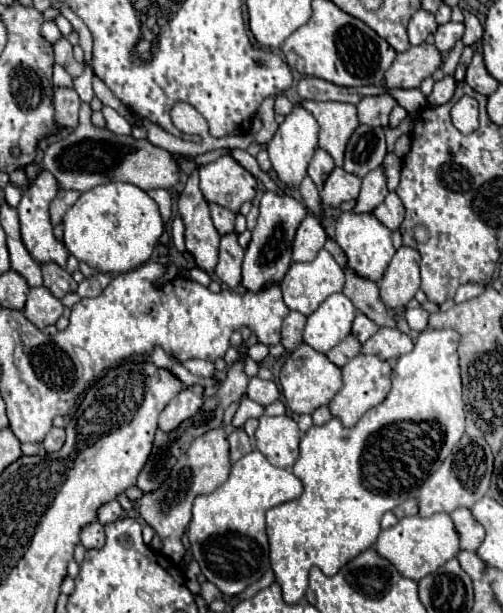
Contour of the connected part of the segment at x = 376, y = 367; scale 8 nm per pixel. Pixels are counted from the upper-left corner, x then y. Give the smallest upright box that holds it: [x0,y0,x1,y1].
[329,354,391,428]

